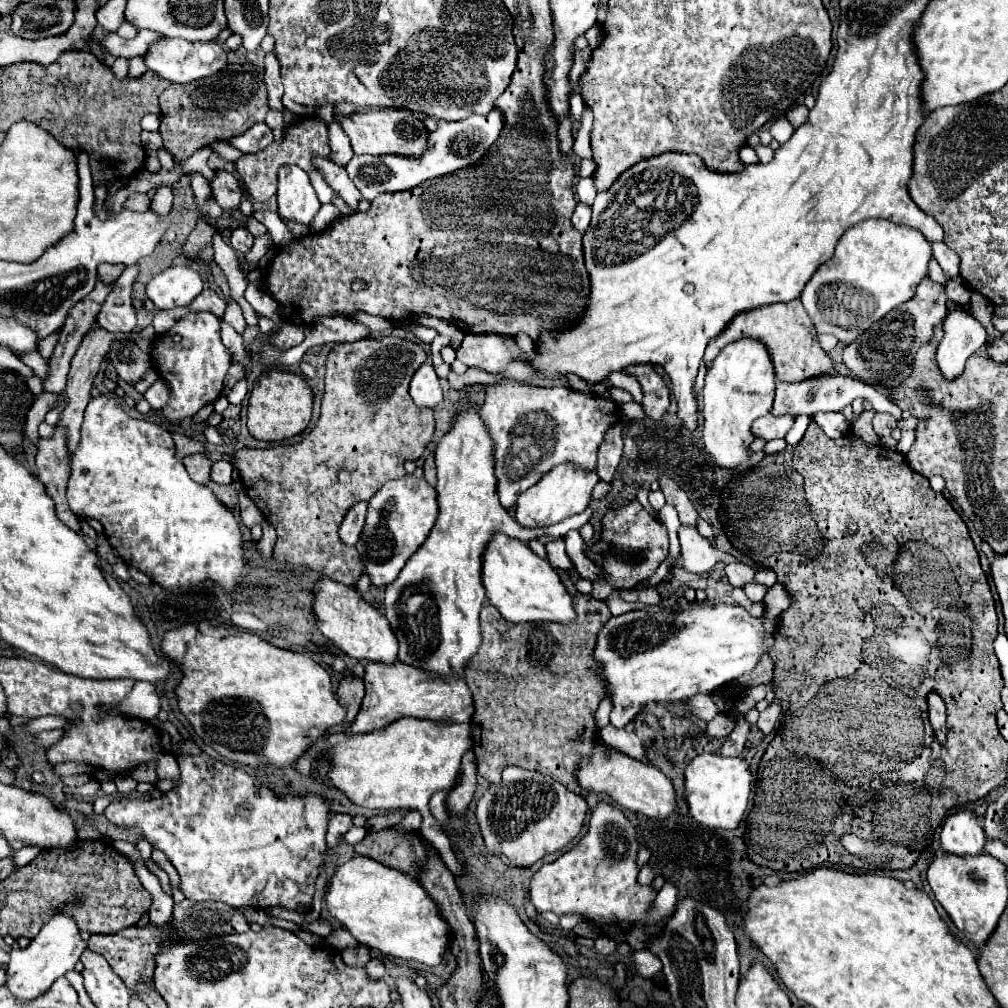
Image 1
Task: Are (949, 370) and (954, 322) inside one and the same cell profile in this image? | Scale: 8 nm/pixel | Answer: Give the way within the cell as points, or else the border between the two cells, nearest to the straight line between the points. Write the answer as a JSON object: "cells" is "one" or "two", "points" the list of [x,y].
{"cells":"one","points":[[958,346]]}

